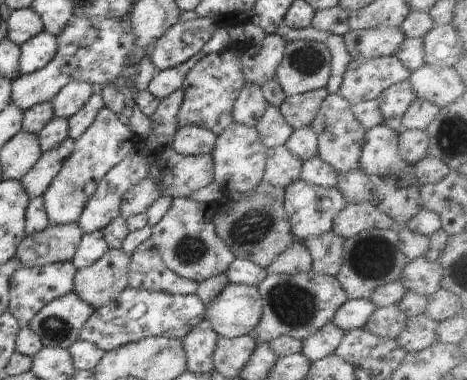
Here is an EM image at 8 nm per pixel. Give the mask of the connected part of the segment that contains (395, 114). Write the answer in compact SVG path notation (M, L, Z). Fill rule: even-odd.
M408 81L391 85L380 93L375 100L380 107L383 123L401 134L406 129L402 121L403 115L416 98L417 95Z

